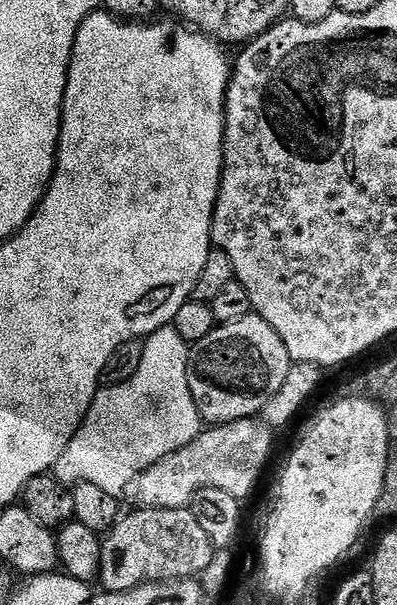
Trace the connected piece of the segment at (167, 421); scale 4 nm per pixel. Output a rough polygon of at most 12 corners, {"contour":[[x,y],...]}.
{"contour":[[145,340],[128,381],[103,386],[54,466],[121,496],[204,429],[191,344]]}

